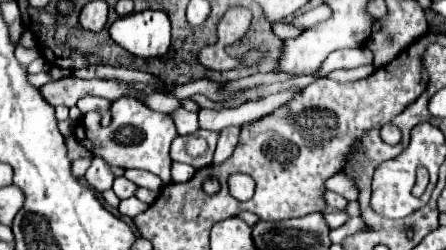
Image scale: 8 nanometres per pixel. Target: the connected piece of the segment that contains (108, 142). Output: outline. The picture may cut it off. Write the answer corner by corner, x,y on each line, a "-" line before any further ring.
120,97
112,103
112,123
104,127
100,123
98,113
86,113
84,119
78,121
74,127
74,137
80,141
88,151
92,151
96,157
104,159
108,165
124,167
124,169
144,169
154,175
158,175
164,183
172,183
170,177
170,143
174,137
178,137
174,121
164,115
148,109
138,99
132,97

